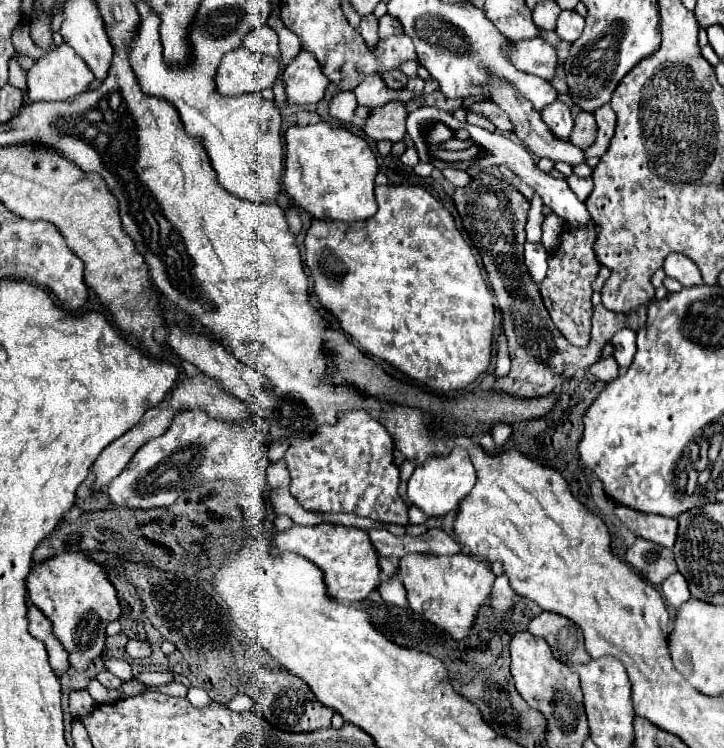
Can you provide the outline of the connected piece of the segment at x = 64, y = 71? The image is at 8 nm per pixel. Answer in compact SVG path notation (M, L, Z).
M59 44L55 50L45 54L35 62L35 66L27 72L27 96L29 102L49 102L49 100L71 100L75 94L81 94L87 90L87 86L95 80L93 72L89 70L87 62L75 54L75 50L69 44Z

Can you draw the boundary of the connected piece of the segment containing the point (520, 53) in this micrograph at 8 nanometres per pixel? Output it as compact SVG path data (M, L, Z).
M533 38L525 42L513 42L511 60L519 70L541 76L545 80L553 80L559 70L557 48L551 46L543 38Z

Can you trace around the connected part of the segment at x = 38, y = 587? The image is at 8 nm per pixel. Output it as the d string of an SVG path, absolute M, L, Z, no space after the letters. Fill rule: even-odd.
M67 552L35 564L25 582L31 602L51 620L55 638L69 650L69 666L85 672L103 652L107 638L105 628L121 614L117 592L105 570L79 552Z

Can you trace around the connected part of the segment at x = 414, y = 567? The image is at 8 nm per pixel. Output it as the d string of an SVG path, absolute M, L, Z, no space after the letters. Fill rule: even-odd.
M407 554L399 560L399 578L407 590L411 610L423 614L429 622L447 630L455 640L463 640L473 626L473 618L489 598L495 574L485 560L475 560L471 554Z

